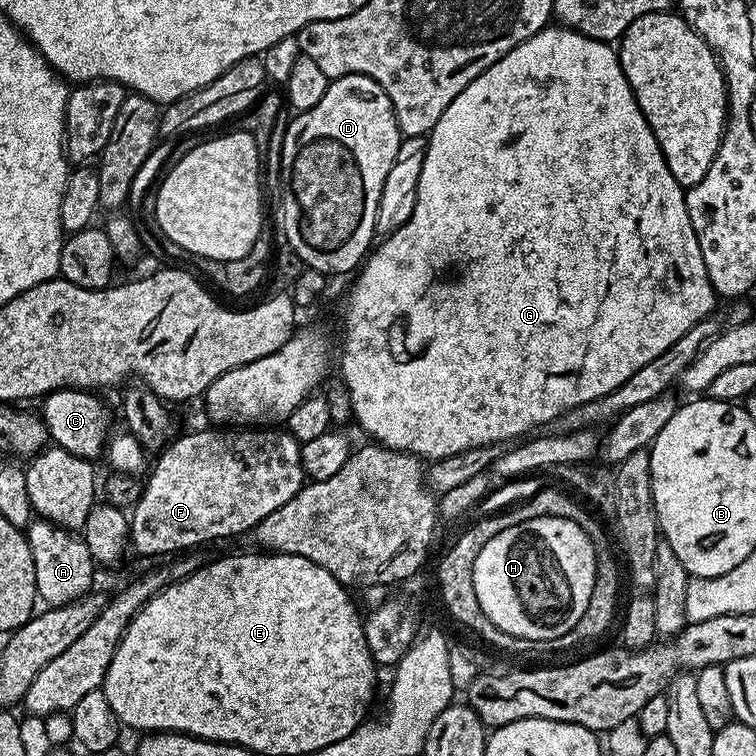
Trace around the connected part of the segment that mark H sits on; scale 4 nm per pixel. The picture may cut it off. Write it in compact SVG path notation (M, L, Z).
M539 516L494 534L478 553L472 577L484 616L498 630L523 640L549 640L582 618L596 581L596 551L578 522Z

